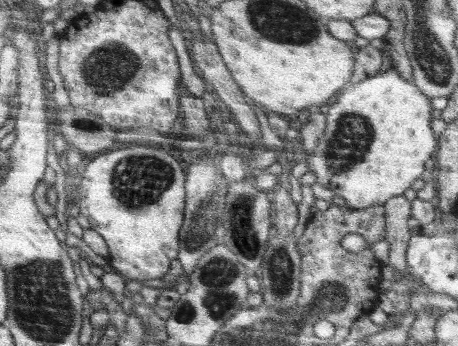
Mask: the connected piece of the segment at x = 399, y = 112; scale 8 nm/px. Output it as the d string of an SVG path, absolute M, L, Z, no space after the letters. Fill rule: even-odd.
M390 68L352 85L342 91L325 108L326 127L318 145L308 153L308 173L311 178L346 200L348 207L361 210L384 205L390 198L404 193L414 179L424 171L424 163L436 151L436 137L432 133L432 105L428 96L413 82Z

